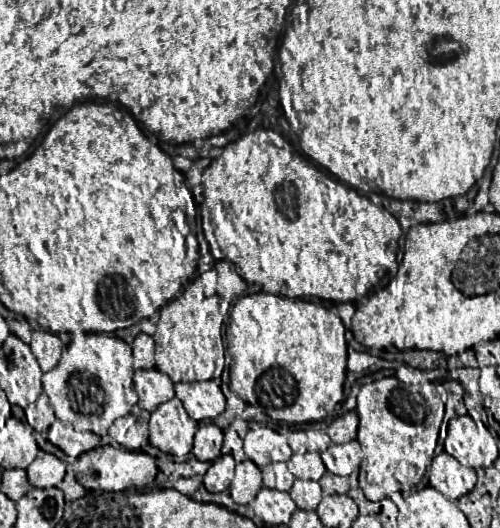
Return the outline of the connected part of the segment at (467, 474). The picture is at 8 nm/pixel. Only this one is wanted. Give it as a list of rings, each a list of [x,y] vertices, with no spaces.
[[[441,452],[433,458],[431,470],[427,474],[429,484],[449,500],[457,500],[475,488],[477,472],[473,468],[461,466],[453,456]]]

